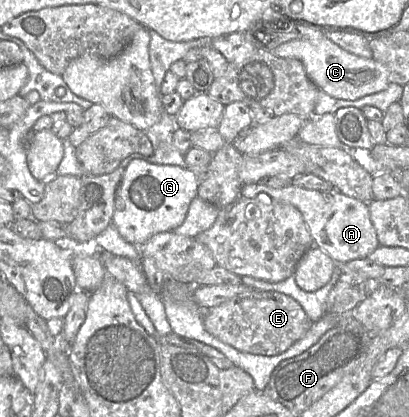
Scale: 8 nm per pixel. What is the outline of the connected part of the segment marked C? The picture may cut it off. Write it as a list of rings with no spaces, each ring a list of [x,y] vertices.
[[[326,35],[318,39],[291,40],[271,52],[277,57],[301,61],[307,76],[320,91],[337,99],[357,100],[384,90],[390,83],[388,70],[383,64],[373,58],[362,58],[342,49]]]

